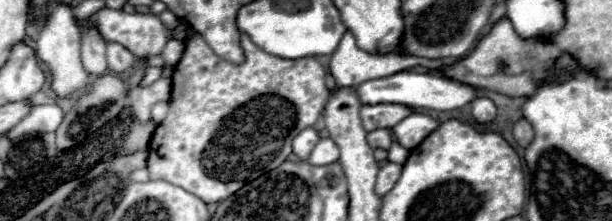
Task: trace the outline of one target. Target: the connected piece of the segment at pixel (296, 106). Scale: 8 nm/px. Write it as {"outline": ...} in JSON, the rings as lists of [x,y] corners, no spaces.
{"outline":[[[195,33],[183,51],[181,61],[175,65],[171,81],[171,101],[167,117],[157,125],[151,145],[147,169],[151,179],[163,179],[187,189],[205,203],[219,203],[239,191],[245,183],[277,169],[291,155],[291,141],[305,127],[313,127],[329,99],[325,85],[325,67],[315,57],[283,59],[259,49],[247,33],[241,35],[245,49],[245,63],[233,65],[213,53],[205,39]]]}

